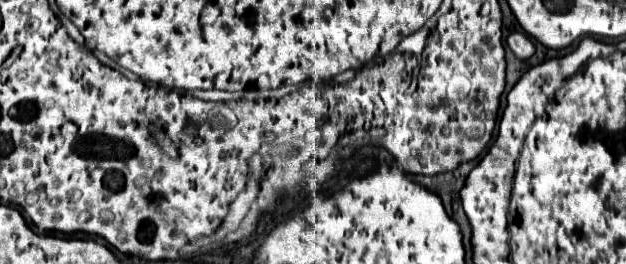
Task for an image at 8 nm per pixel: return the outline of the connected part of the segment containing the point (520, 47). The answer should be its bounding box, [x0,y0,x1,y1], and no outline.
[507,32,535,60]

